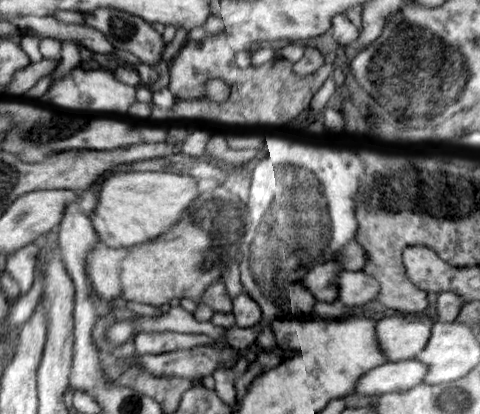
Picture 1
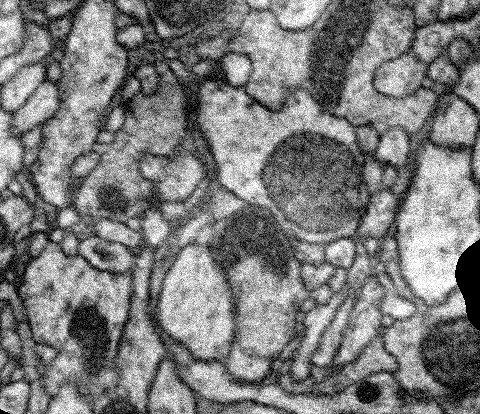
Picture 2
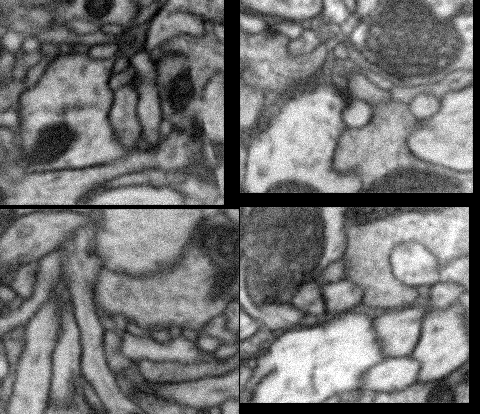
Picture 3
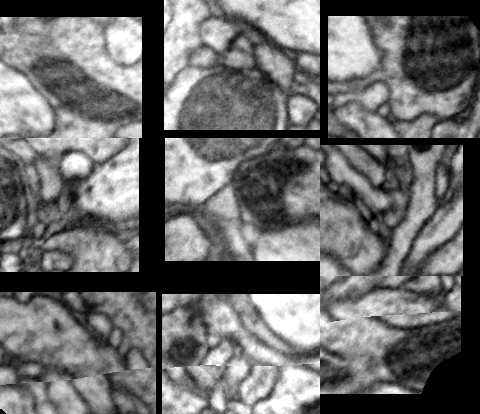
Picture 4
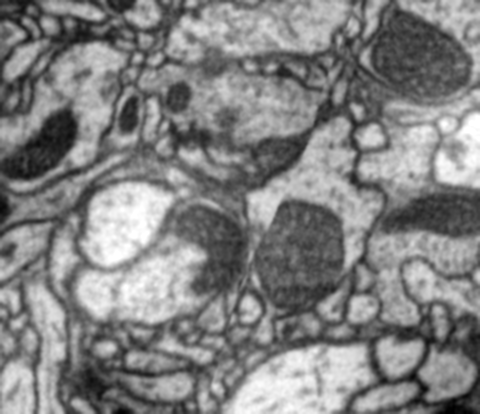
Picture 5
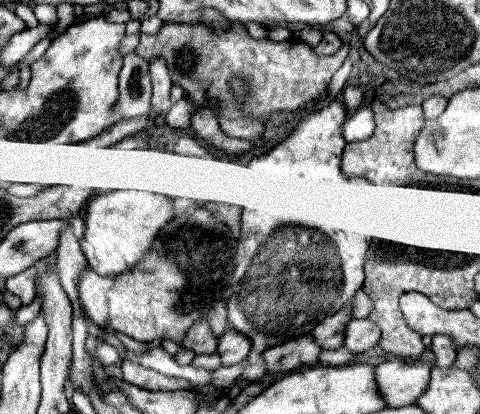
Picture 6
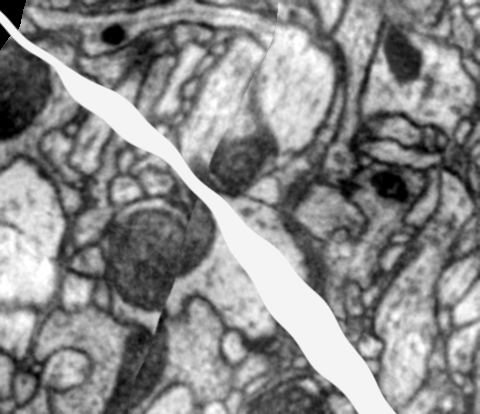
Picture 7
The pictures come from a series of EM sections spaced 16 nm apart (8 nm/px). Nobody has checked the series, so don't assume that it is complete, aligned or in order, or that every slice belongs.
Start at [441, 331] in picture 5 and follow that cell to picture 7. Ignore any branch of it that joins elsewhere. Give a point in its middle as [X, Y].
[24, 387]

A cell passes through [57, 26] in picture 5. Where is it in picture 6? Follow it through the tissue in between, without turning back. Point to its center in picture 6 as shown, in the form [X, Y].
[47, 15]

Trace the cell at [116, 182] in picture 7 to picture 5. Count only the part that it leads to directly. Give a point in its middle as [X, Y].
[251, 312]

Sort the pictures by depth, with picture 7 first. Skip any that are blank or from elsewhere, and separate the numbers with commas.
7, 3, 4, 2, 1, 6, 5

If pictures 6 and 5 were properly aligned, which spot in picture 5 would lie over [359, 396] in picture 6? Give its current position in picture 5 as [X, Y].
[358, 370]

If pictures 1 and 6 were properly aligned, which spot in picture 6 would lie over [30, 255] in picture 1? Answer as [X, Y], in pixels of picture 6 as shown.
[30, 277]

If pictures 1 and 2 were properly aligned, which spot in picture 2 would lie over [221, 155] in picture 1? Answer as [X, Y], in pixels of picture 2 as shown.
[185, 211]

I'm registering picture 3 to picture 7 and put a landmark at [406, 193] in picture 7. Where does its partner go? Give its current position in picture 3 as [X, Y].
[183, 69]

